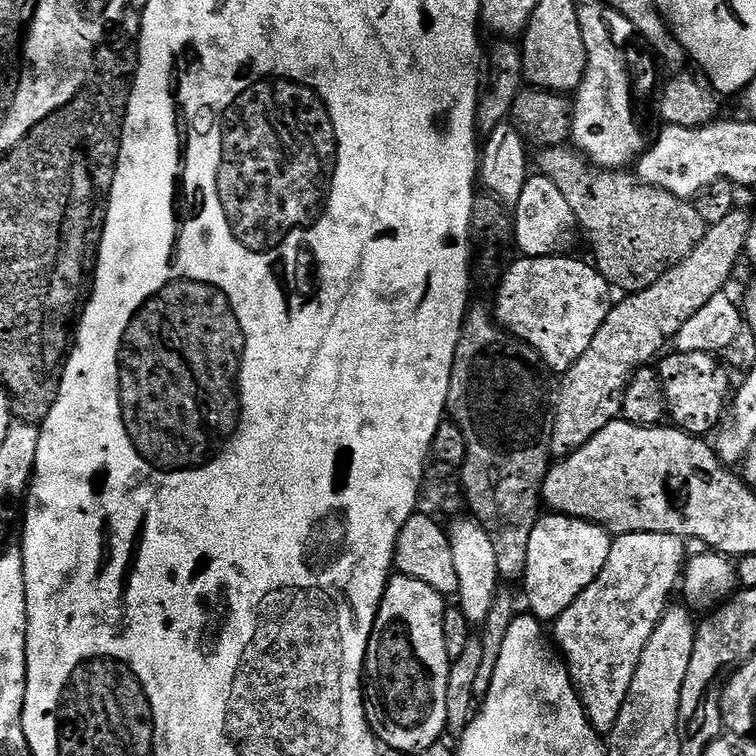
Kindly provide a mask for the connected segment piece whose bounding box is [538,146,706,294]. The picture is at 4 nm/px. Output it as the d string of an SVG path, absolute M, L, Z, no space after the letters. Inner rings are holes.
M572 146L545 148L539 155L538 172L550 178L562 190L563 197L574 212L579 231L584 231L592 243L592 252L596 255L596 271L604 275L613 289L621 288L621 293L631 294L654 286L660 276L684 261L698 246L698 242L702 242L706 225L701 214L698 214L695 203L678 198L661 188L641 184L635 179L628 180L629 173L624 170L588 172L589 161Z

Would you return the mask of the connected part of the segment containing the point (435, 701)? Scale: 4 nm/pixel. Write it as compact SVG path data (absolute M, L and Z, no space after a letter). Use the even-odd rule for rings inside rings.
M393 575L388 581L384 596L380 600L380 609L374 622L372 637L368 643L368 652L364 659L364 671L369 685L376 687L381 696L380 708L388 719L388 724L376 724L374 731L377 741L383 747L402 750L406 754L421 754L435 744L441 743L445 735L446 686L450 678L452 661L446 654L446 634L444 633L444 613L446 597L434 586L418 582L418 578Z

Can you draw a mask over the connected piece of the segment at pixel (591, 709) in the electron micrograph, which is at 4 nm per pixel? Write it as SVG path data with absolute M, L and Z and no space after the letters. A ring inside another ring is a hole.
M653 532L615 537L610 556L594 582L554 621L555 647L568 665L588 720L601 734L611 733L614 722L618 722L642 650L664 617L672 591L681 583L686 563L684 544L681 537Z

